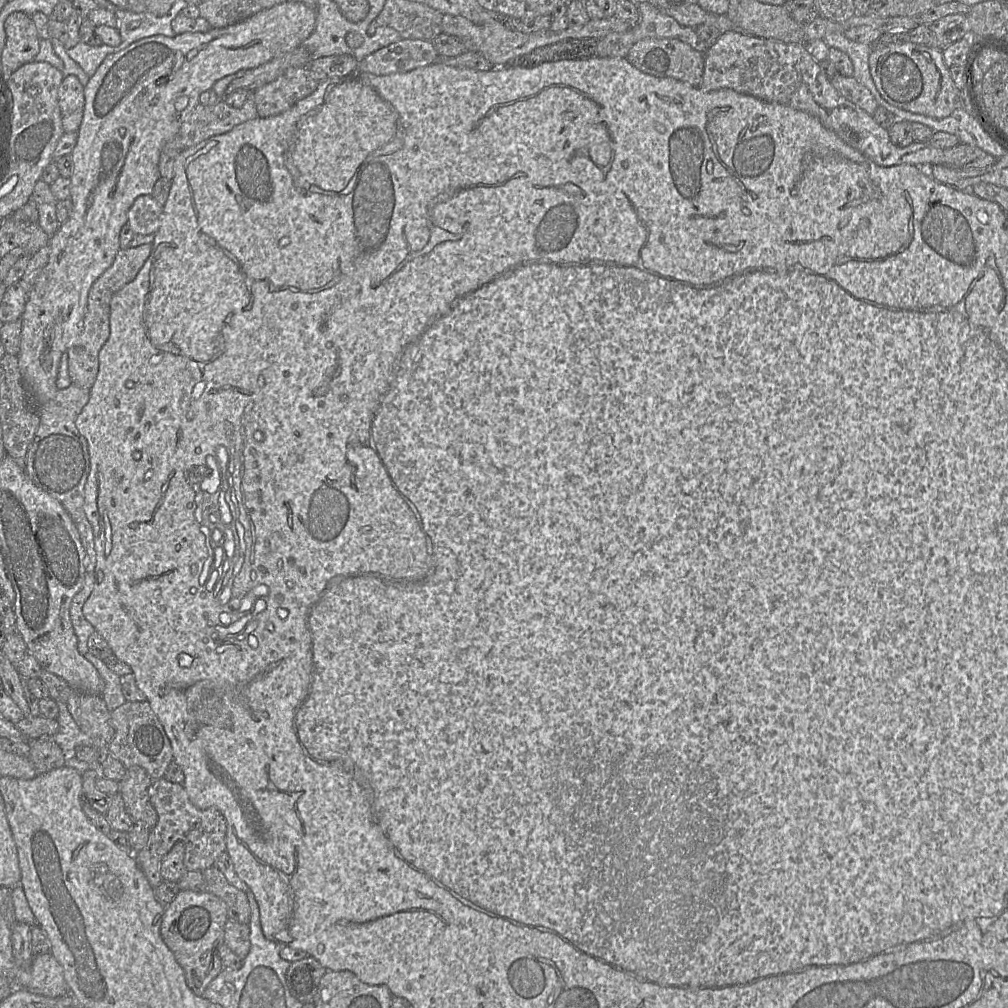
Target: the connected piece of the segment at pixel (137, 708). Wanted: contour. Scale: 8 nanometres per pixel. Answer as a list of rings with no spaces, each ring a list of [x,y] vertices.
[[[129,702],[110,713],[114,736],[107,747],[107,753],[119,760],[125,768],[139,766],[143,768],[152,780],[164,778],[169,764],[173,761],[170,741],[151,709],[149,703]]]

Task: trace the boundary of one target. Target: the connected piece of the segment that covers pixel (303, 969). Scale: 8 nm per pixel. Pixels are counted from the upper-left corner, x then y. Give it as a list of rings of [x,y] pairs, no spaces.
[[[310,955],[292,962],[286,972],[290,993],[302,1004],[312,1003],[320,980],[326,972],[326,968]]]

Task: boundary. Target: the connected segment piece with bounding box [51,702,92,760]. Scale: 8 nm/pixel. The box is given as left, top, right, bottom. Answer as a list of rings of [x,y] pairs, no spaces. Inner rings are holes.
[[[56,702],[59,713],[56,718],[58,722],[58,730],[51,738],[62,749],[64,760],[66,758],[75,757],[75,748],[78,746],[92,747],[91,739],[84,734],[67,709],[66,703]]]

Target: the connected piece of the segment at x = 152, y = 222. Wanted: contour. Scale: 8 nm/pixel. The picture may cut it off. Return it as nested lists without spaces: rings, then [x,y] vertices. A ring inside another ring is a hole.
[[[151,195],[135,199],[128,211],[128,224],[134,234],[155,234],[161,224],[162,207]]]

